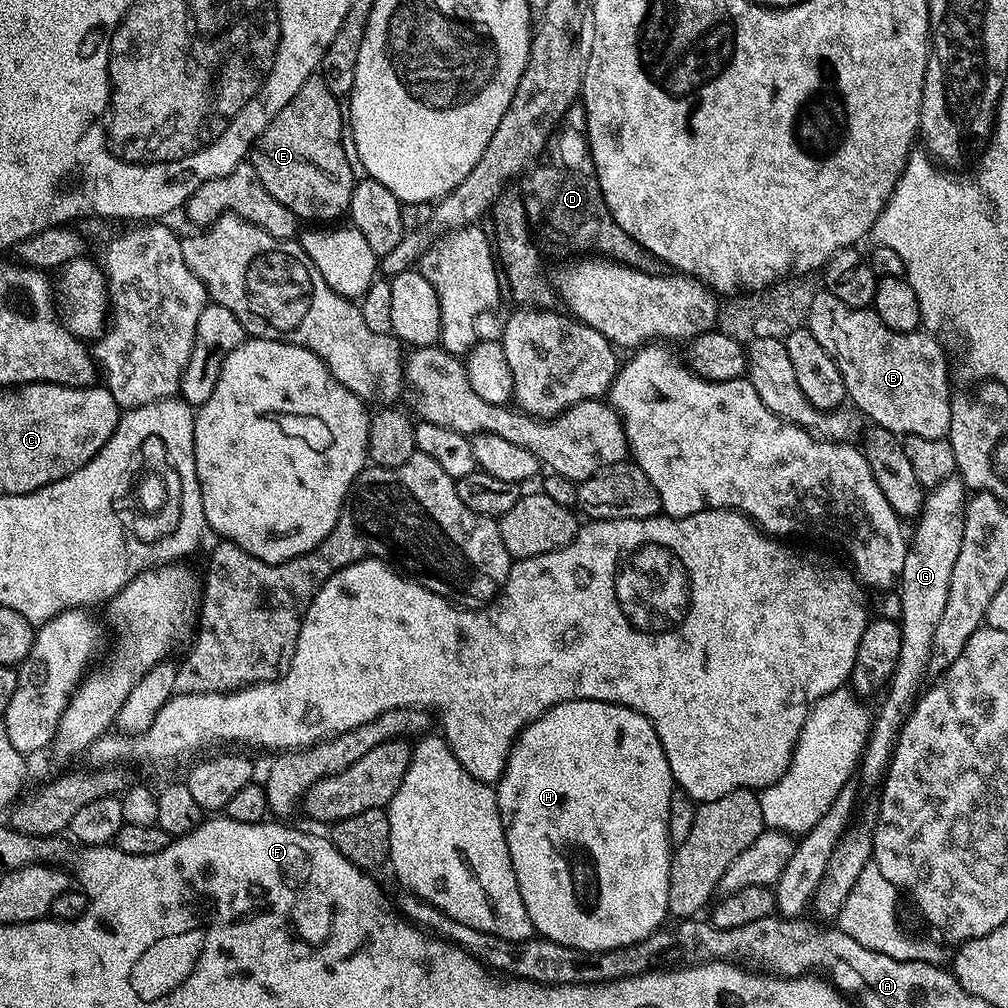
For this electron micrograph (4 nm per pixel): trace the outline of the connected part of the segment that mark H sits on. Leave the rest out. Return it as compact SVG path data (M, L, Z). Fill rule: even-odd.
M567 700L555 704L537 720L529 722L512 743L504 773L495 785L496 801L506 834L506 846L510 846L510 862L514 866L514 878L518 878L518 894L522 894L522 906L530 914L533 929L543 939L553 940L562 946L570 946L579 952L605 952L625 948L645 940L650 934L661 931L668 911L668 887L672 869L673 845L668 843L666 818L670 814L670 798L674 781L670 762L662 750L662 742L654 726L642 714L621 704L601 700Z

